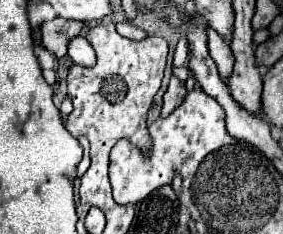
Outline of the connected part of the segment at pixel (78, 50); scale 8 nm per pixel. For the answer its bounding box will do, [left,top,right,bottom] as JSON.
[69,37,96,67]

